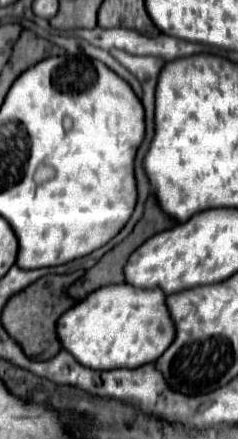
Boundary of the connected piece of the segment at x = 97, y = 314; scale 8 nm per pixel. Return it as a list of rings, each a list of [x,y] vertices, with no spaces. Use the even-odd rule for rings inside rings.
[[[120,283],[96,289],[84,301],[68,309],[58,321],[58,333],[64,349],[82,365],[90,369],[116,369],[156,361],[156,357],[172,345],[176,327],[162,289],[134,289],[134,285]]]

